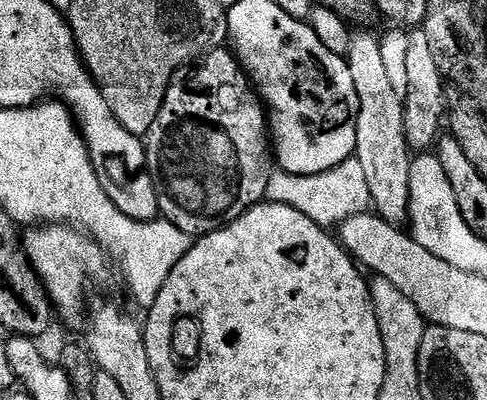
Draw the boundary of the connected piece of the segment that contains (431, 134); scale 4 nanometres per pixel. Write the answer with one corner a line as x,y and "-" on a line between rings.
421,28
409,33
409,49
406,59
409,88
403,97
403,119
405,120
405,140
407,149
412,152
427,152
438,143
445,126
447,99
445,97
445,79
441,68
437,68
437,59
429,48
429,39

